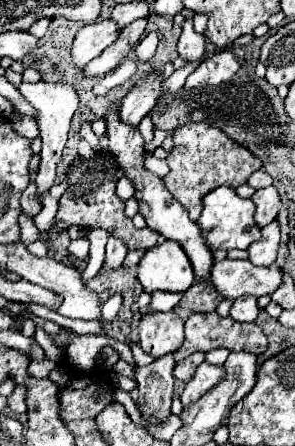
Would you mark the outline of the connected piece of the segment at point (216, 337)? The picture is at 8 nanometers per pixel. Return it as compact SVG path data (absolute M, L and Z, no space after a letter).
M206 312L206 314L192 314L188 320L186 320L186 334L184 334L184 342L182 346L174 352L174 360L180 362L184 360L186 356L194 354L194 352L208 352L212 348L228 348L232 352L250 352L250 354L262 354L266 352L268 348L268 340L266 336L262 334L260 326L258 324L240 324L236 320L232 320L230 316L226 318L220 318L216 312Z

